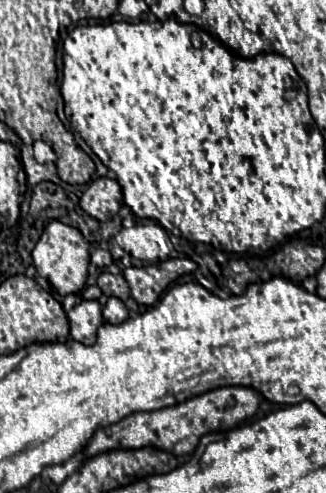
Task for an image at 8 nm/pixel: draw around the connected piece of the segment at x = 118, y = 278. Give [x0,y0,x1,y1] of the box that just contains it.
[97,272,131,300]

